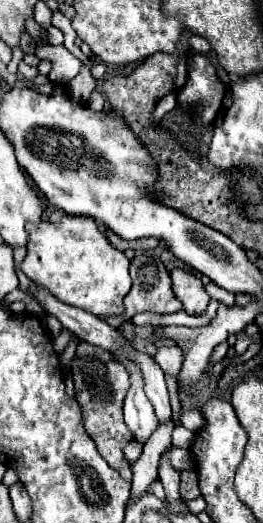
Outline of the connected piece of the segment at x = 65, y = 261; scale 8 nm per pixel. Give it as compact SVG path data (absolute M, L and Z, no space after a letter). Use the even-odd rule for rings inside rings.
M64 216L58 224L40 222L38 226L28 226L28 232L28 254L20 270L30 280L44 286L64 304L94 312L96 316L120 316L124 312L122 300L132 286L128 274L130 260L108 242L96 220Z

